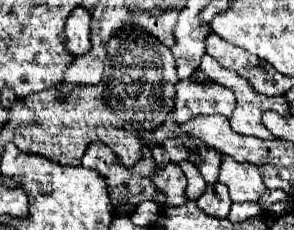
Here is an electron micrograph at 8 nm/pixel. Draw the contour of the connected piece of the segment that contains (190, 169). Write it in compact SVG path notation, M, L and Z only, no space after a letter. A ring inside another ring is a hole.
M183 161L181 169L183 169L183 173L185 173L187 181L189 181L189 185L187 185L187 197L191 197L191 199L199 197L199 193L203 193L203 189L205 189L205 181L203 181L199 169L191 161Z

